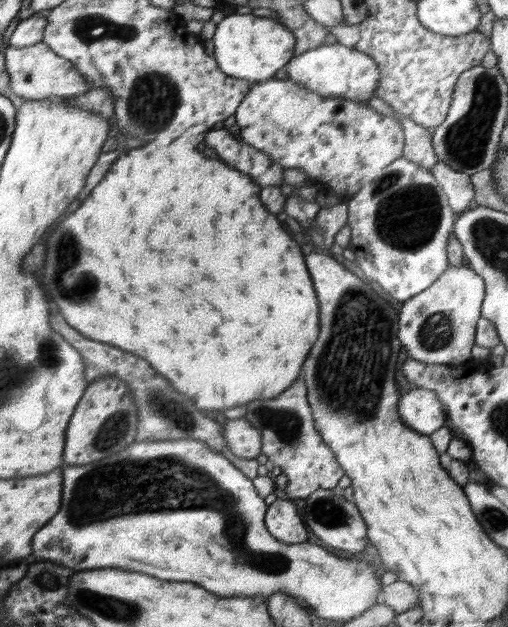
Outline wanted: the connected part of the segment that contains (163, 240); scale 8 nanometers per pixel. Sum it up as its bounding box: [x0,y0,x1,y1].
[38,143,318,409]

